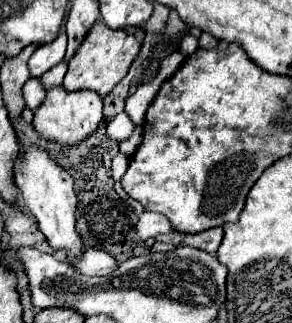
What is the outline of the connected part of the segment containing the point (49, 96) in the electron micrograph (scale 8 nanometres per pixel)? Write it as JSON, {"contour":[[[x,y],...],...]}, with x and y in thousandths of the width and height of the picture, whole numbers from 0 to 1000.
{"contour":[[[185,266],[158,279],[158,310],[116,341],[116,396],[151,427],[212,440],[212,446],[267,446],[281,427],[308,421],[315,402],[336,396],[349,372],[349,297],[315,279],[233,285],[219,266]]]}

